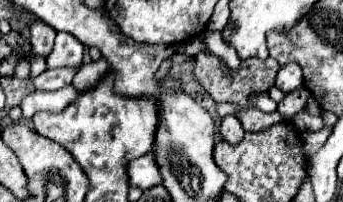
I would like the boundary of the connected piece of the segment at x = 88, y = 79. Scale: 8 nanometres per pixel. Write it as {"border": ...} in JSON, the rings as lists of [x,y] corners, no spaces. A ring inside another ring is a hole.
{"border":[[[105,57],[97,59],[97,61],[89,61],[89,63],[83,63],[79,67],[79,71],[75,73],[75,79],[73,79],[73,87],[93,87],[107,71],[107,61]]]}

